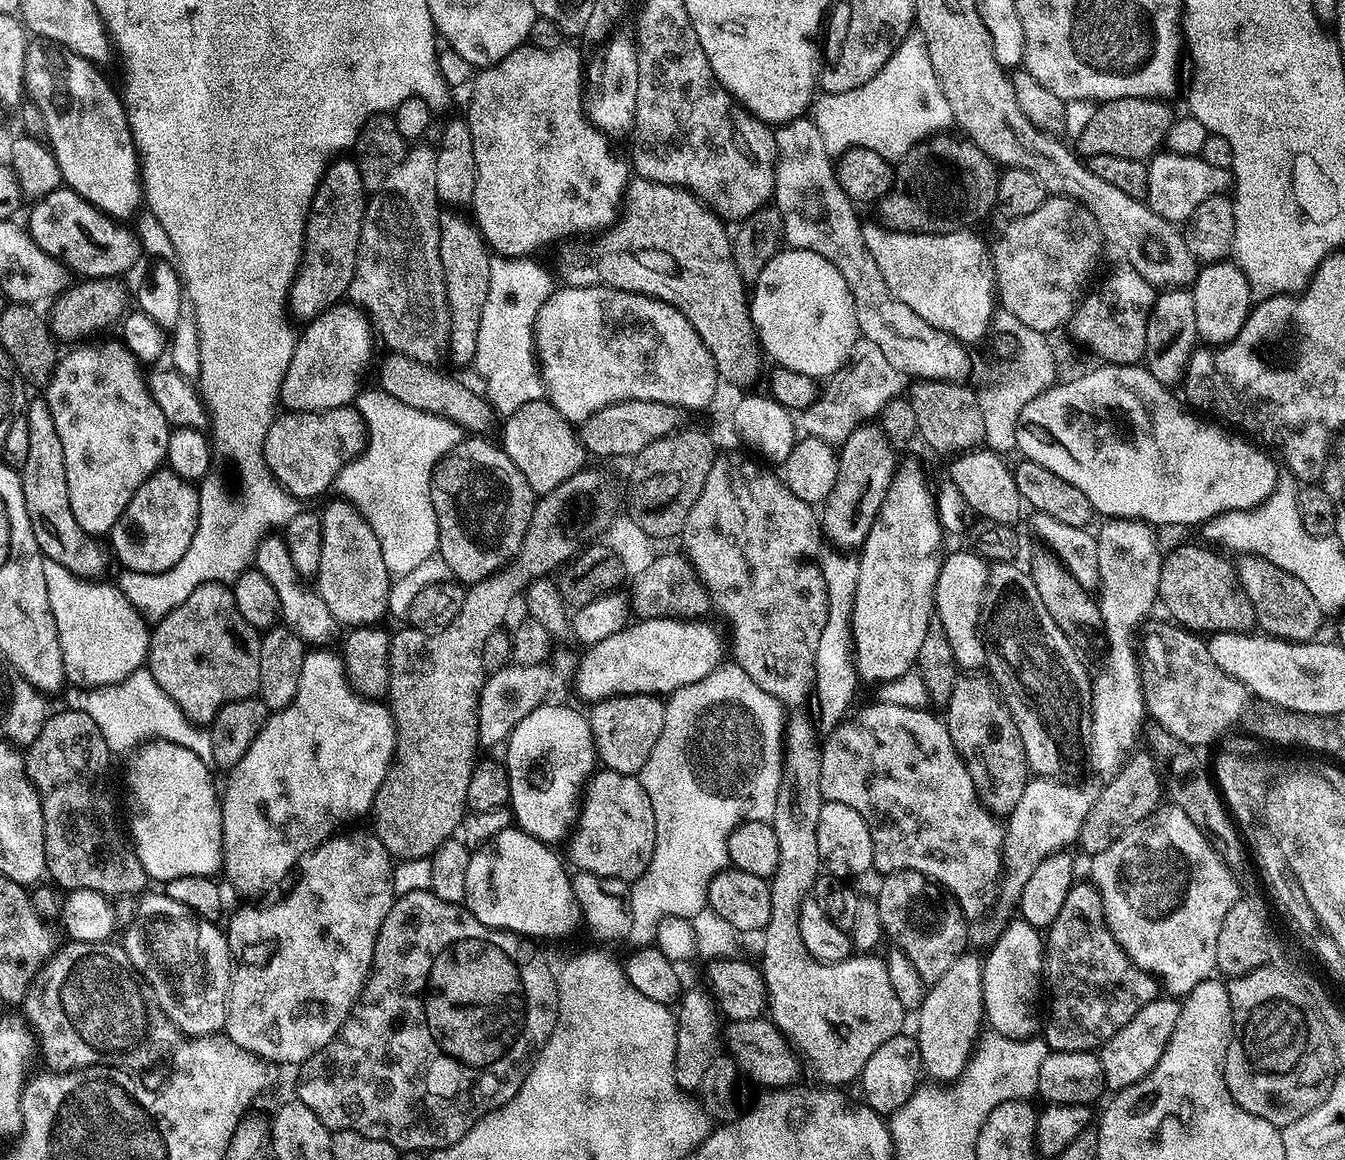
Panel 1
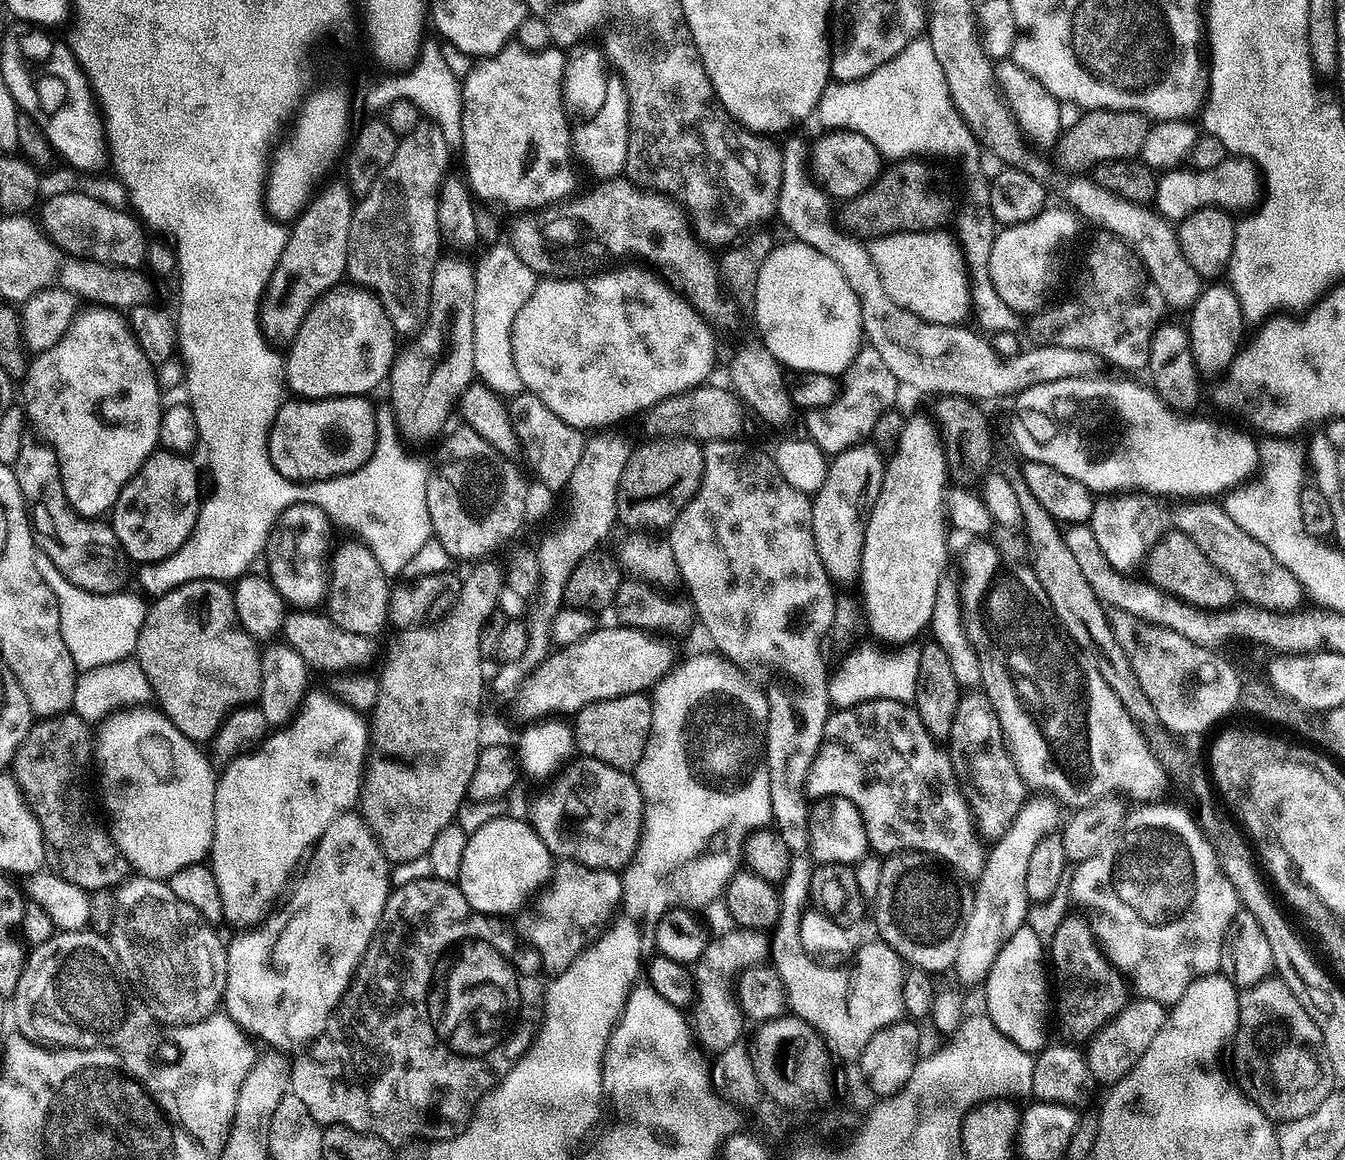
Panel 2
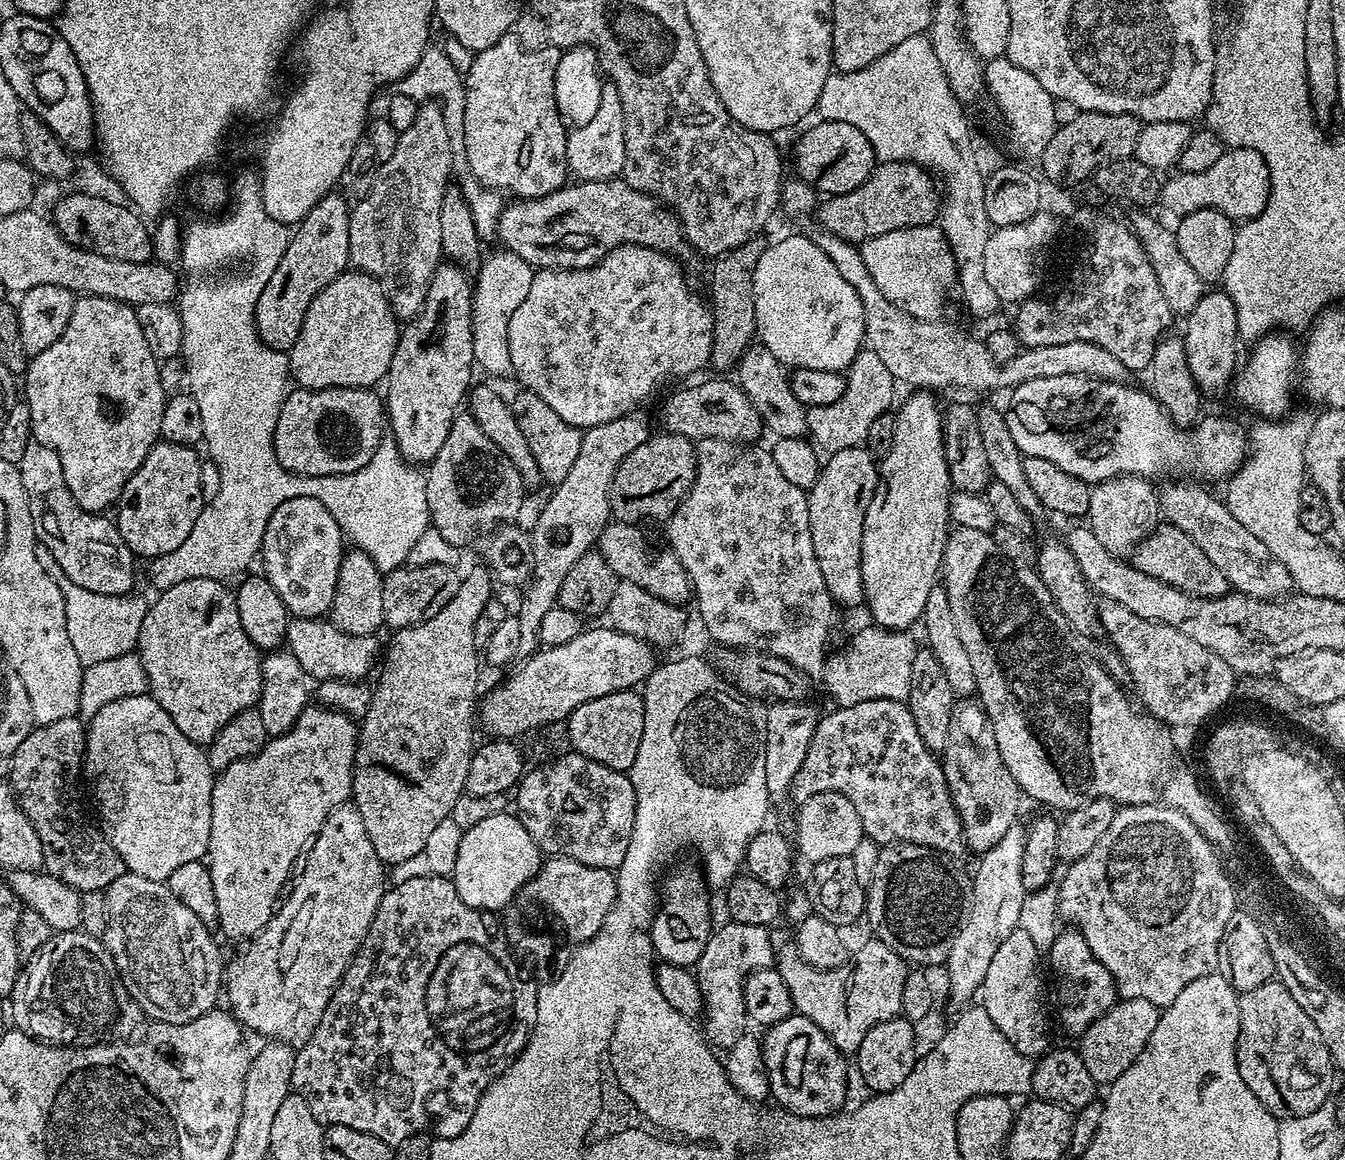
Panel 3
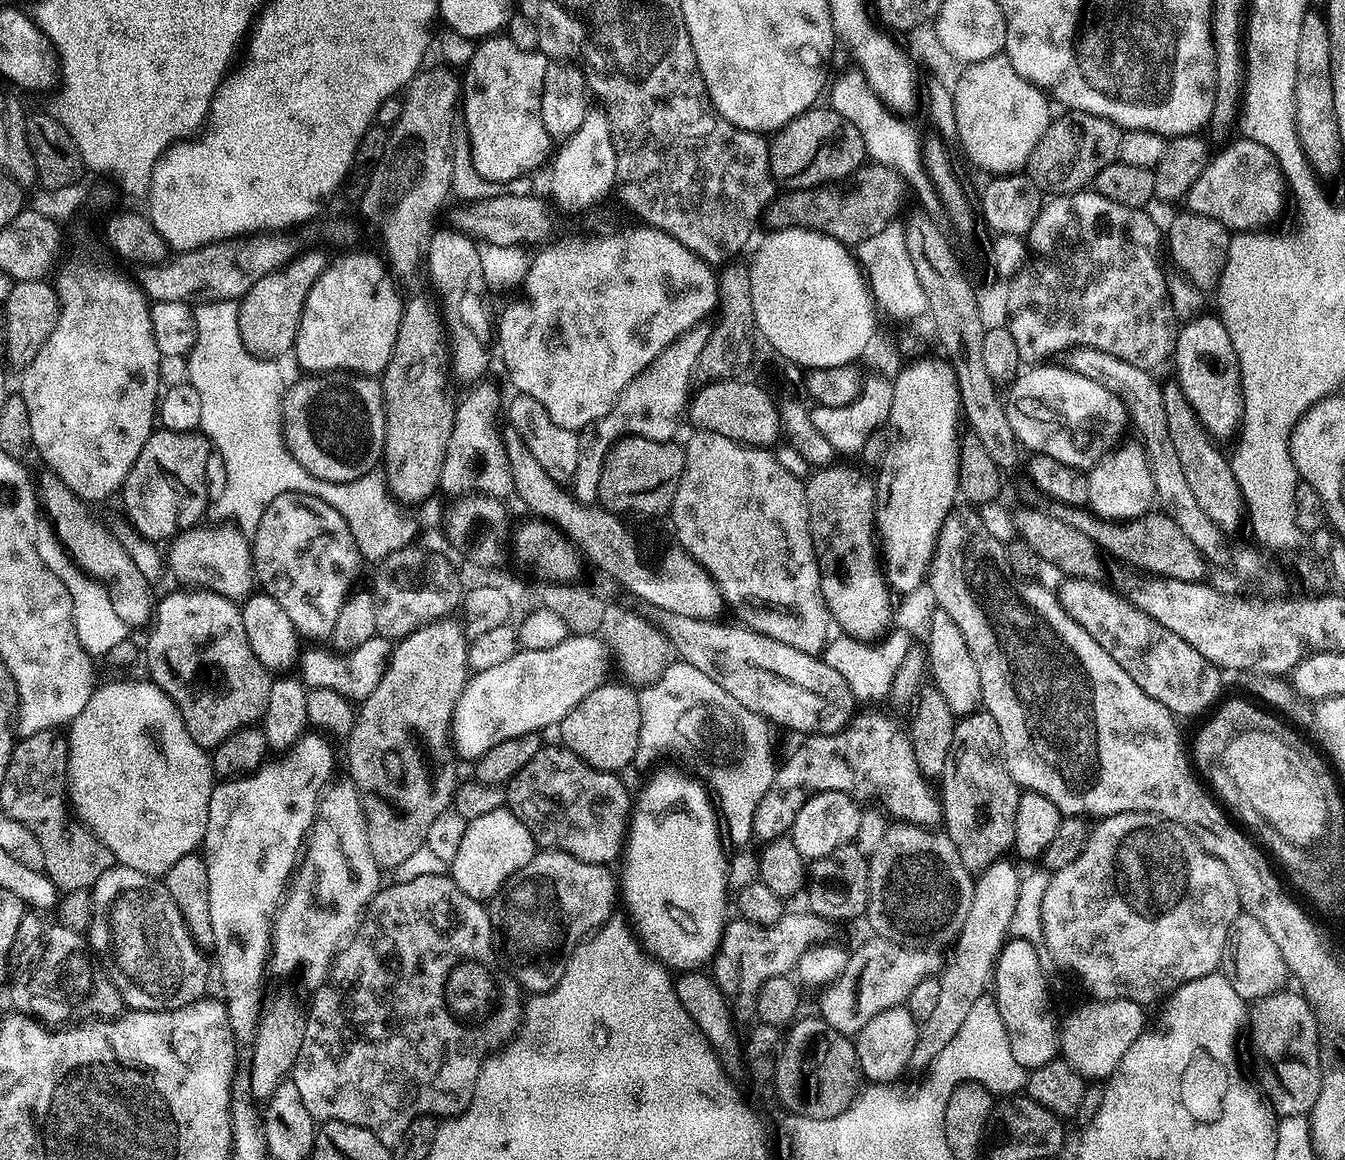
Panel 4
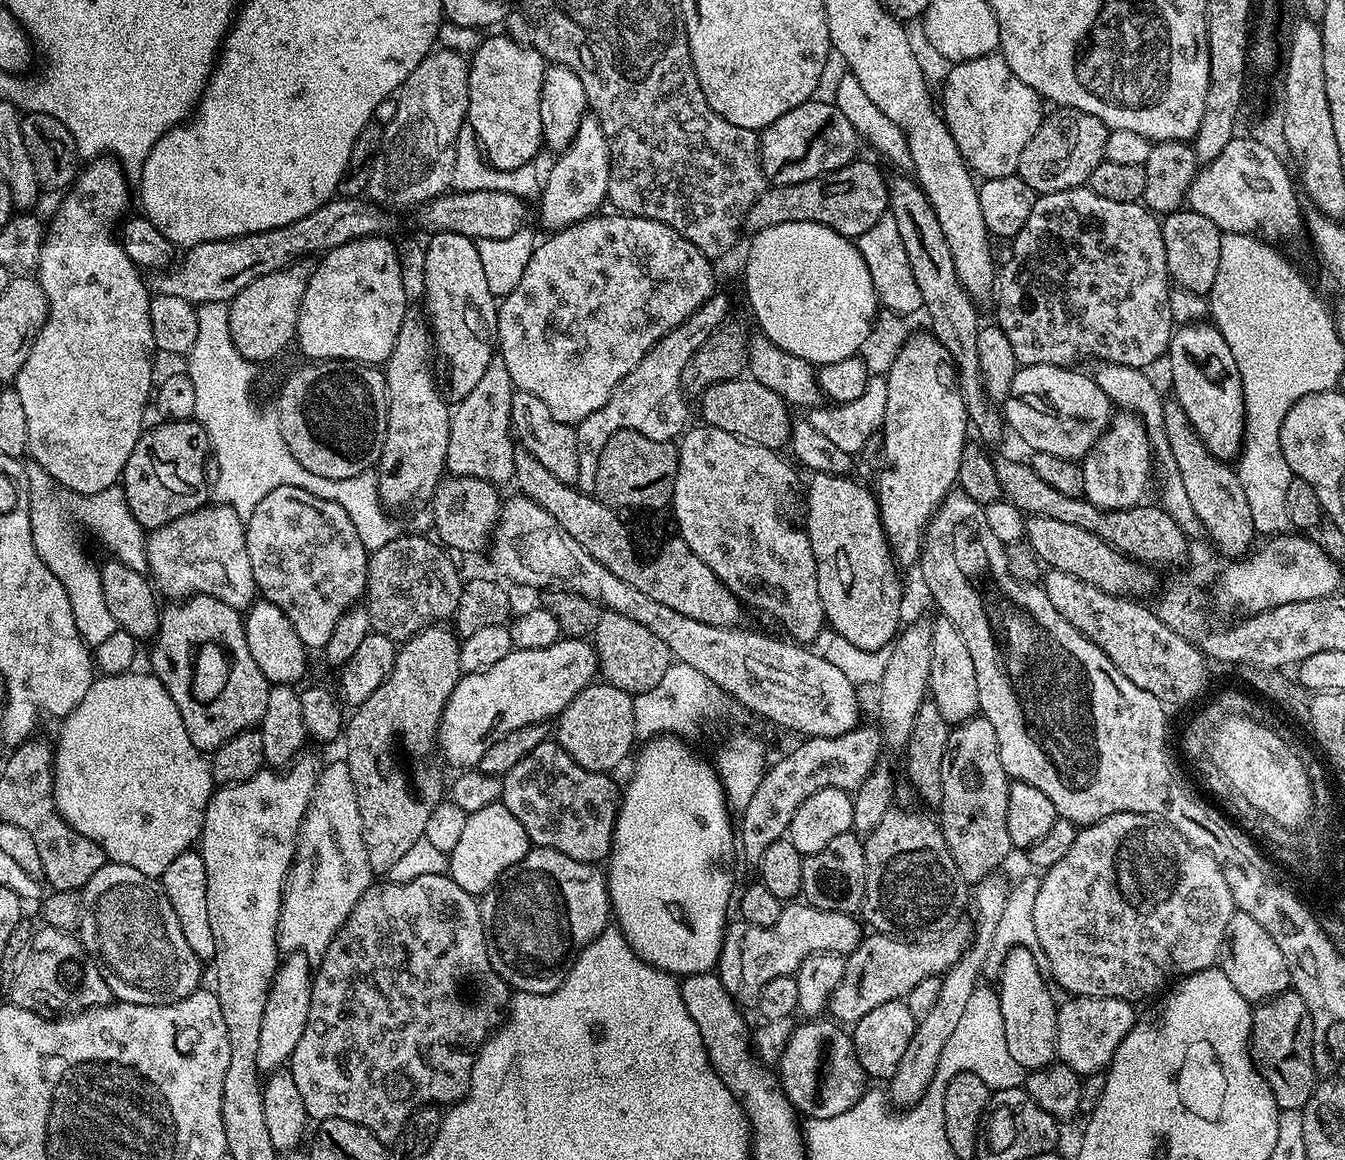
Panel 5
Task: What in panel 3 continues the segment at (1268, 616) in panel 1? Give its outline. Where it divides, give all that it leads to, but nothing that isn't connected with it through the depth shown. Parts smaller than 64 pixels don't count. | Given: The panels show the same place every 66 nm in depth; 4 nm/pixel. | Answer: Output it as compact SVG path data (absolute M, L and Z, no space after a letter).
M1168 484L1159 489L1158 495L1163 519L1182 530L1182 534L1190 534L1198 550L1202 550L1202 554L1206 554L1206 558L1226 574L1235 591L1259 600L1279 600L1293 591L1290 570L1286 570L1286 566L1266 550L1266 545L1254 538L1238 518L1234 518L1223 499L1215 500L1206 489L1194 484Z

